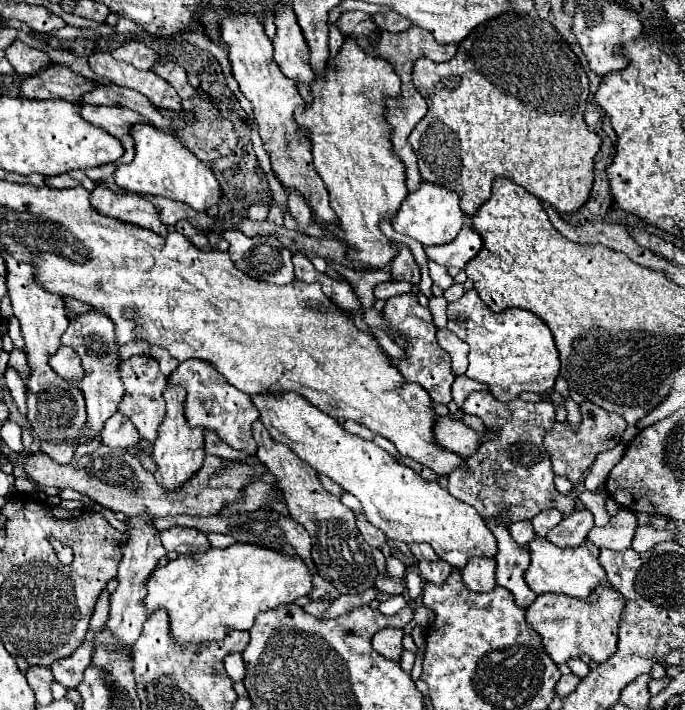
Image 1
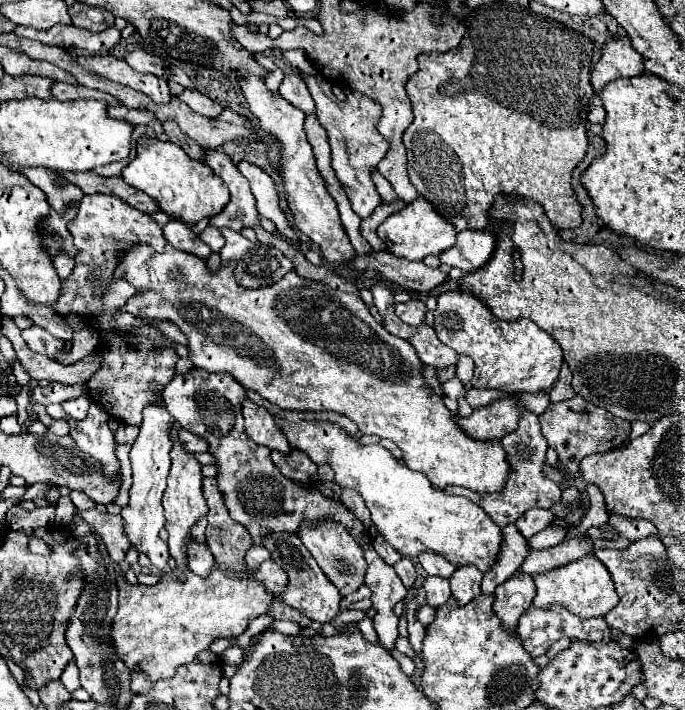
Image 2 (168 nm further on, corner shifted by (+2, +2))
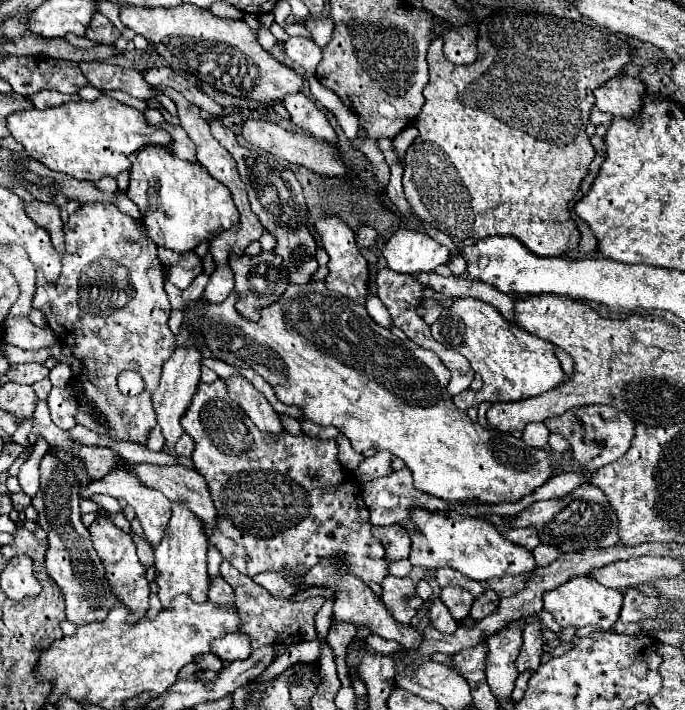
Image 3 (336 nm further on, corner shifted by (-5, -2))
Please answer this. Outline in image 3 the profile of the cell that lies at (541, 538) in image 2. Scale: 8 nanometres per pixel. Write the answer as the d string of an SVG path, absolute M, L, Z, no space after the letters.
M411 506L409 520L413 524L413 530L407 530L413 542L411 554L409 554L409 560L413 566L421 566L427 570L437 570L441 566L447 566L479 582L485 582L495 576L527 574L535 568L533 552L507 540L485 518L465 516L461 520L453 520L451 516L445 516L443 512L427 510L425 506Z

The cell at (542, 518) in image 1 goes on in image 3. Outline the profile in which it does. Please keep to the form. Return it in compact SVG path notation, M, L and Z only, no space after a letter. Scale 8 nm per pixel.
M511 528L511 530L505 532L505 536L507 536L511 542L521 544L521 546L527 548L527 550L533 550L535 546L541 544L535 528Z

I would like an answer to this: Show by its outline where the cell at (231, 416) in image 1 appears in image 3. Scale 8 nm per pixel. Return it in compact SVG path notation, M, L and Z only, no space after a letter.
M221 378L213 384L199 382L189 408L181 418L181 426L195 440L191 458L195 470L205 474L217 508L217 526L205 530L209 544L215 544L223 558L241 574L255 576L261 572L281 570L295 582L293 576L313 568L321 556L337 556L365 582L381 584L389 576L385 548L371 534L369 512L361 500L361 486L353 474L345 474L337 460L337 442L311 438L307 434L291 436L287 432L271 444L265 442L249 416L239 410L235 400L229 398L227 382Z

